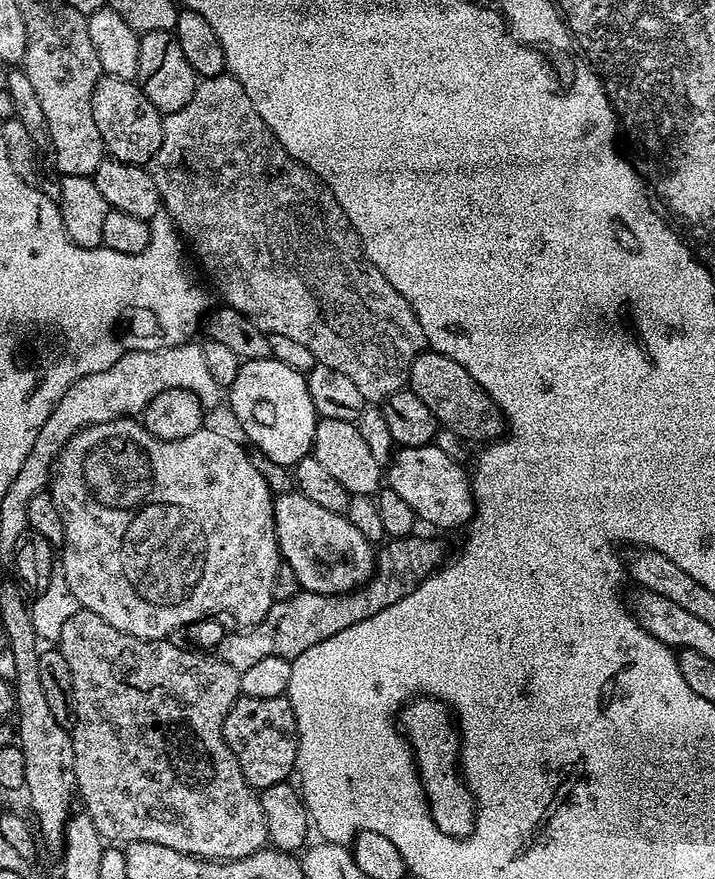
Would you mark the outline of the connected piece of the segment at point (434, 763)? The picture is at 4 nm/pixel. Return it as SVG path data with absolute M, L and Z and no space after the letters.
M413 698L401 707L398 724L412 749L423 799L442 834L463 838L474 830L476 799L462 775L462 740L448 705L431 698Z

